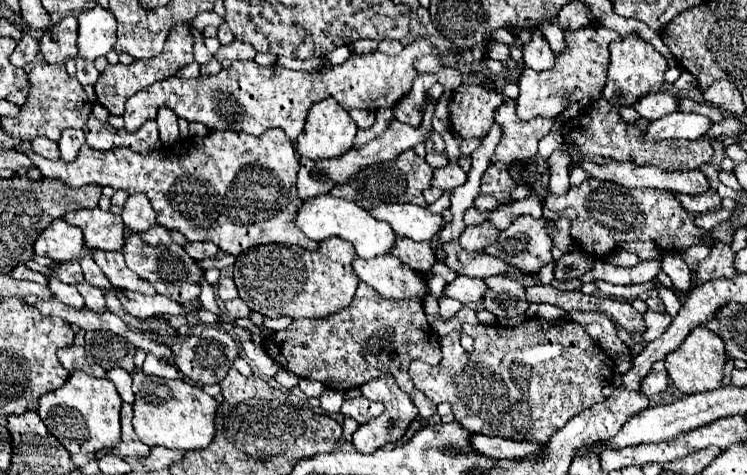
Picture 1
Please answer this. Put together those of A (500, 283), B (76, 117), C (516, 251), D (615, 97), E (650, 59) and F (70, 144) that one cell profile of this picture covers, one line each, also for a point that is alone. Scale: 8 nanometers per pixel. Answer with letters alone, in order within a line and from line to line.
A
B
C
D E
F

